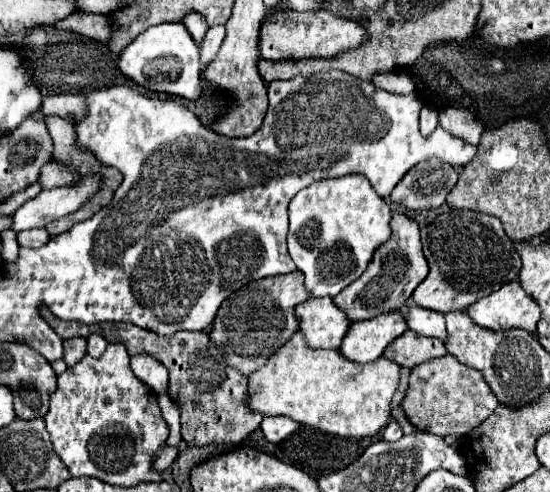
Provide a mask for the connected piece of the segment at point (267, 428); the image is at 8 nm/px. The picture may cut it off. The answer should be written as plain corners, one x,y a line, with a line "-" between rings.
271,416
271,418
263,418
263,422
261,422
261,430
263,430
265,438
273,444
285,440
293,432
297,432
297,428
299,428
299,424
287,416

